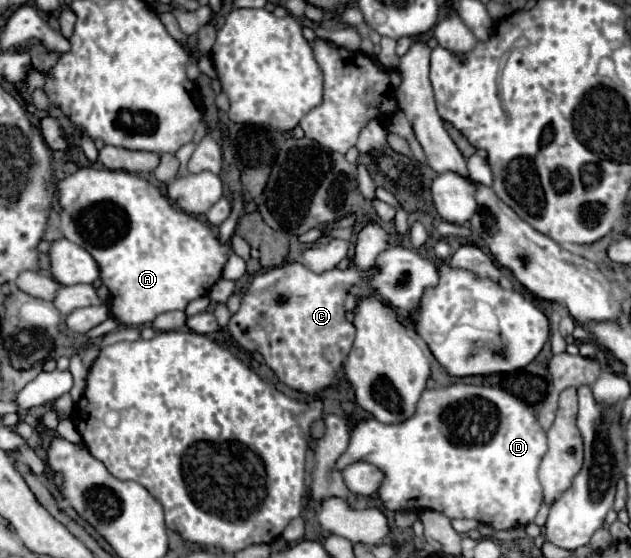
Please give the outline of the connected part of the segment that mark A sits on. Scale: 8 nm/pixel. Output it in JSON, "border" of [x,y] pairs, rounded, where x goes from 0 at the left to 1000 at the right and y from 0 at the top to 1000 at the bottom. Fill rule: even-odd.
{"border":[[[132,299],[90,328],[97,414],[103,428],[141,450],[160,478],[160,504],[176,525],[176,561],[195,582],[233,582],[252,561],[293,557],[296,543],[328,529],[350,500],[366,443],[350,435],[334,403],[281,375],[242,328],[201,306]]]}

